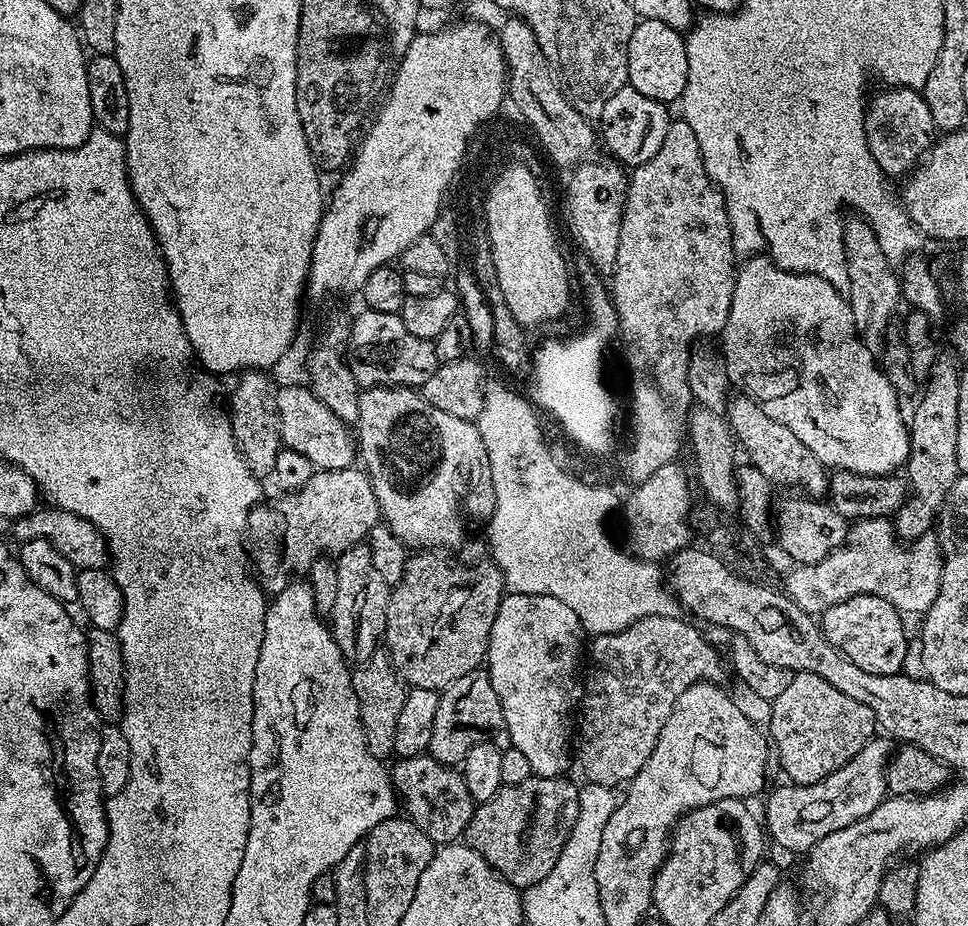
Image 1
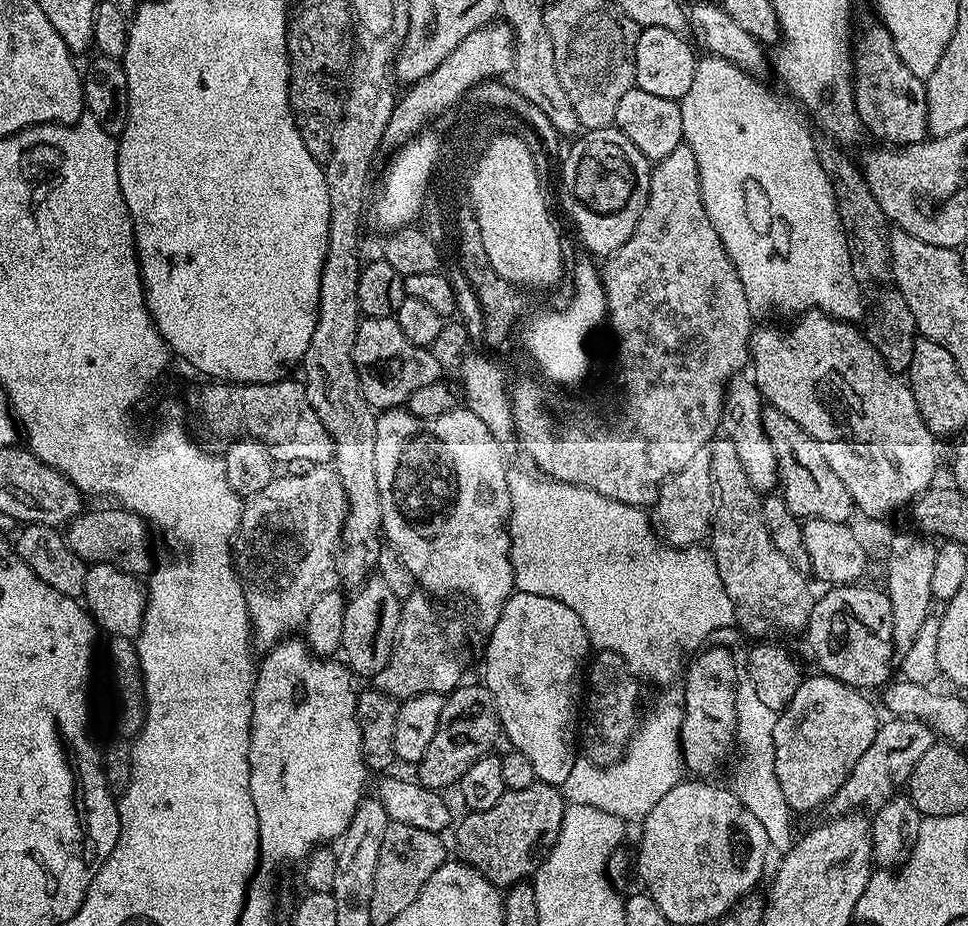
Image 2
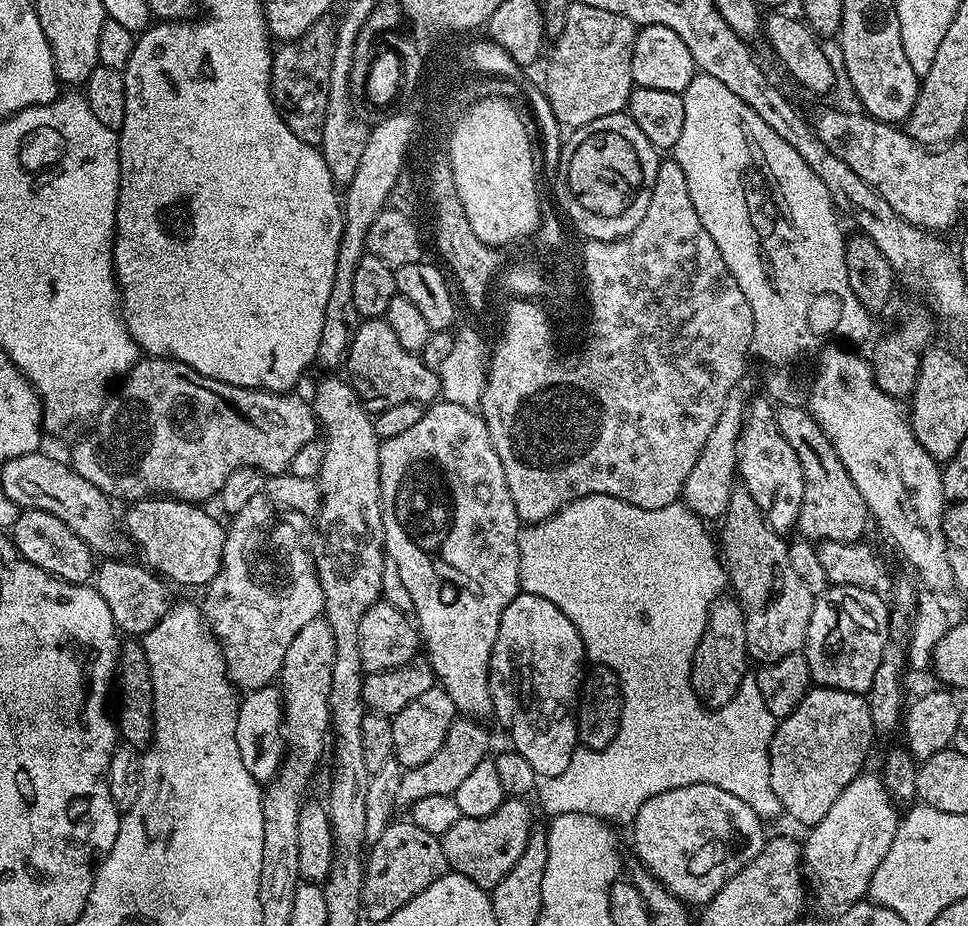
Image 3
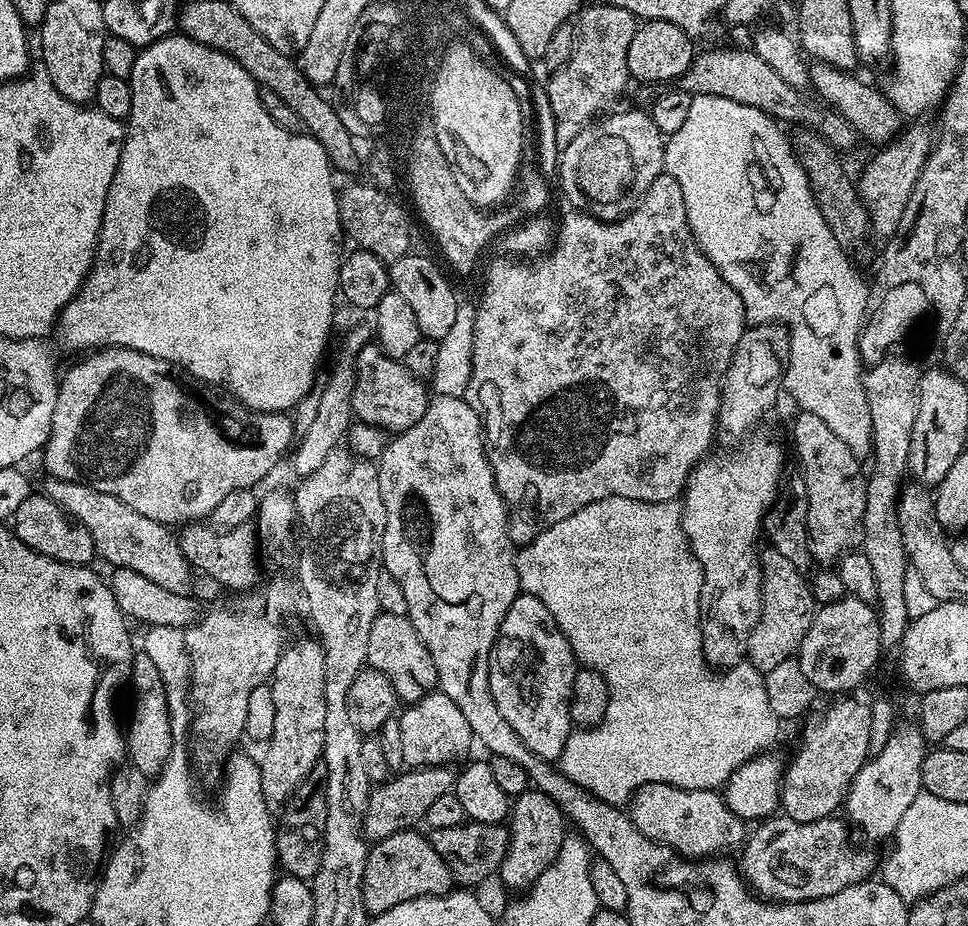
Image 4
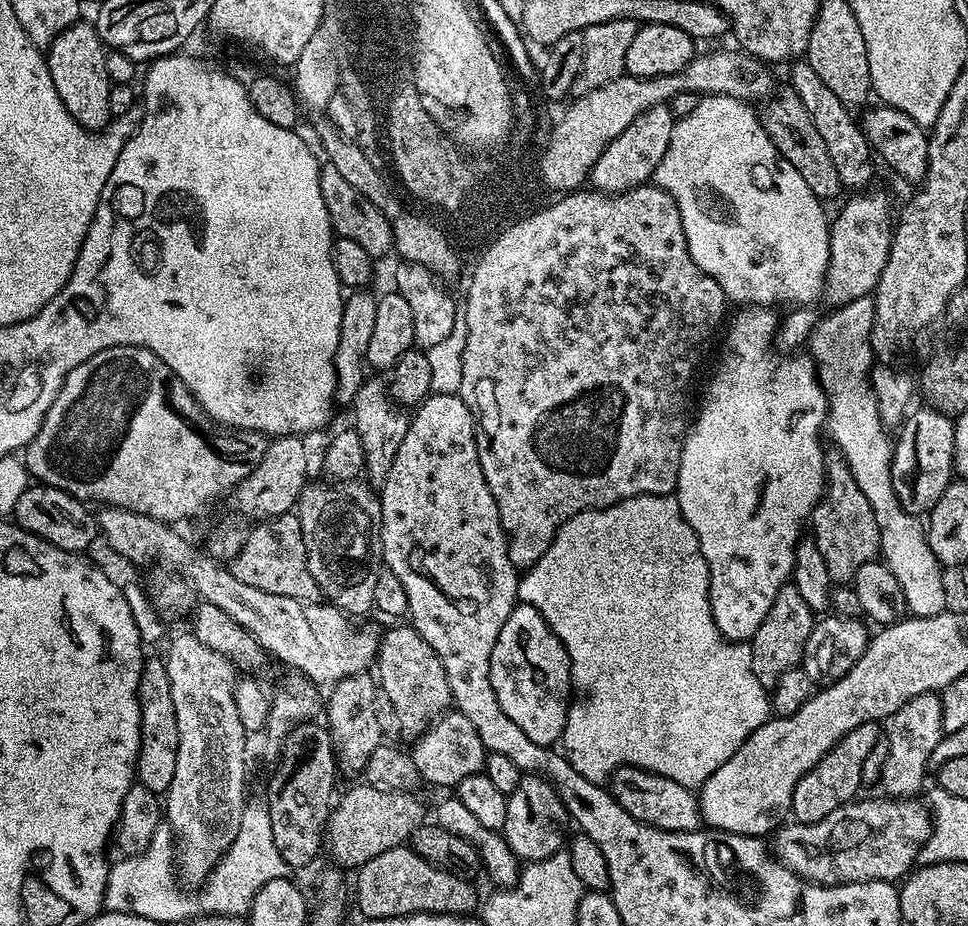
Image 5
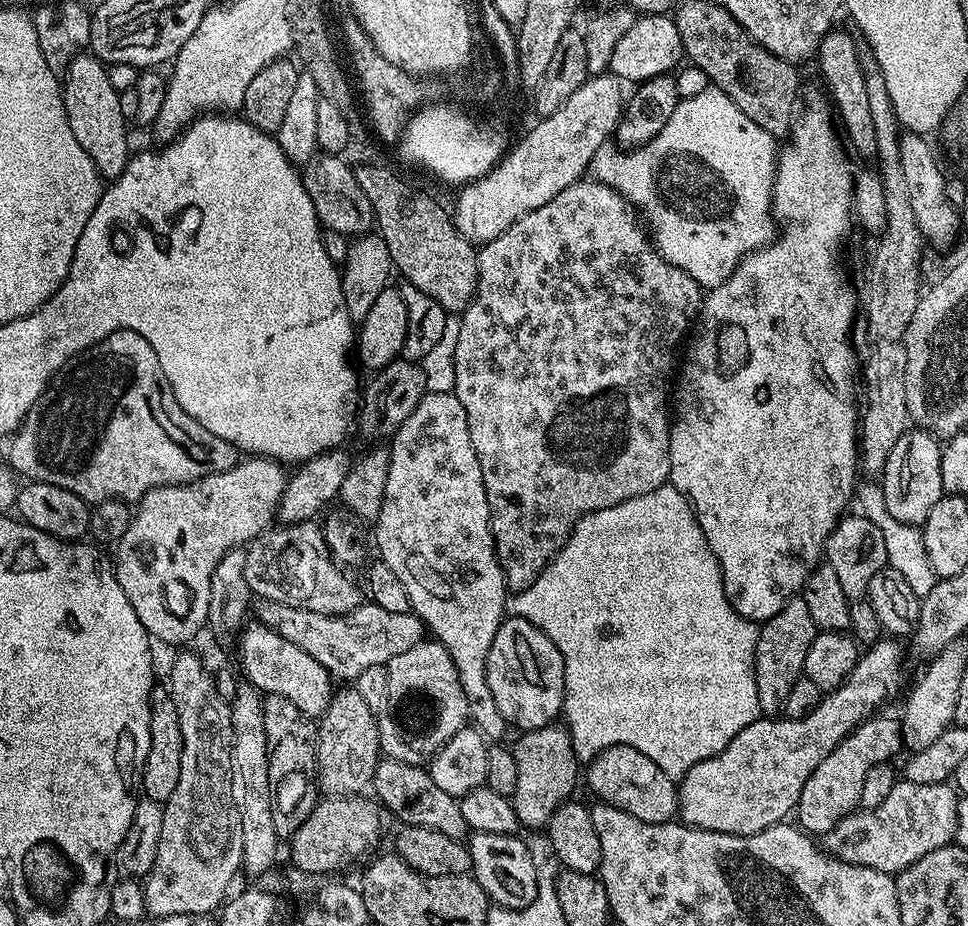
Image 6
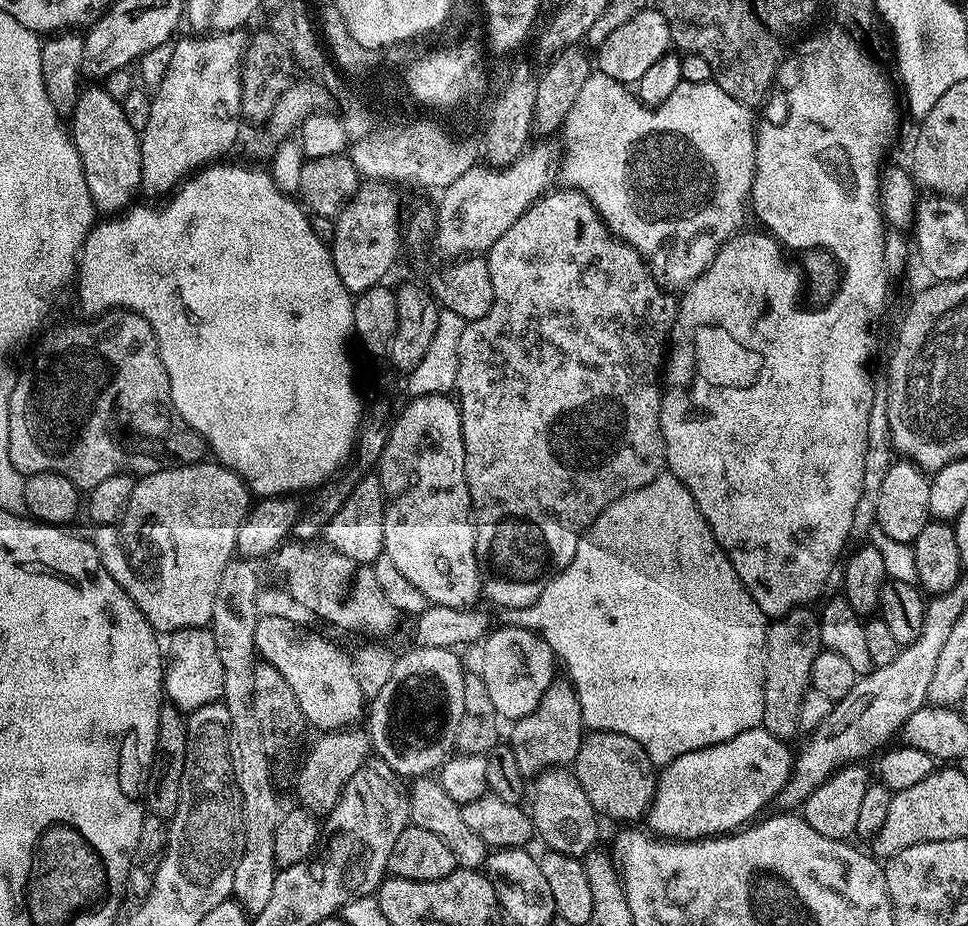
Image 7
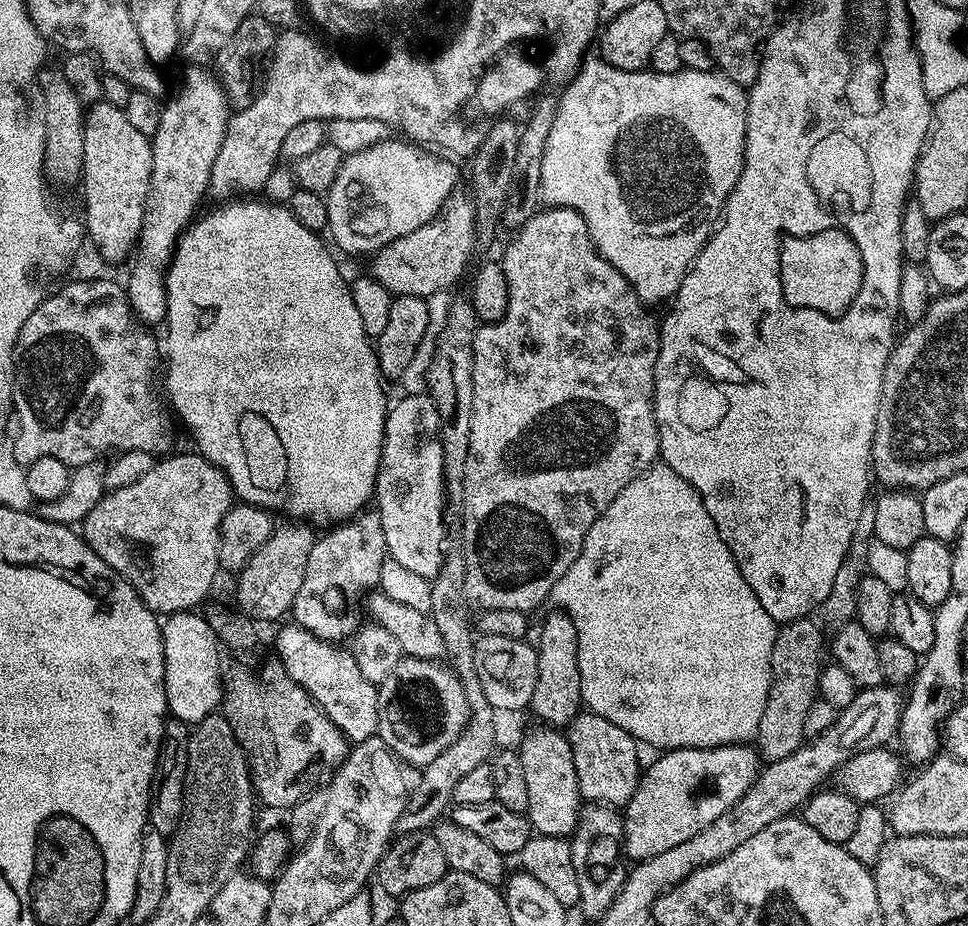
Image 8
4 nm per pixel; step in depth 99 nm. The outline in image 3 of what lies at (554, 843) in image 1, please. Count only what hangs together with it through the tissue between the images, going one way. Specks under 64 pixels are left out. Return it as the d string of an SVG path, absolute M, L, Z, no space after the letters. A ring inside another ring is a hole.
M505 798L502 806L486 818L461 816L444 829L440 837L442 854L446 854L449 869L474 882L479 888L490 890L510 874L510 869L526 850L526 842L534 831L532 808L524 798Z

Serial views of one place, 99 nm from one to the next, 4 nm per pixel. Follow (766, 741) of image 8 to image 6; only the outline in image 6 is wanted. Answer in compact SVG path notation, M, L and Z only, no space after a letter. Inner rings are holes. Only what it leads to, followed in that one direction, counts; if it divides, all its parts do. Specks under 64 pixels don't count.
M793 598L778 610L770 619L759 625L758 646L756 647L756 685L760 711L765 717L772 718L783 709L786 698L794 682L804 675L806 650L814 642L817 634L814 618L810 618L810 609L802 598Z

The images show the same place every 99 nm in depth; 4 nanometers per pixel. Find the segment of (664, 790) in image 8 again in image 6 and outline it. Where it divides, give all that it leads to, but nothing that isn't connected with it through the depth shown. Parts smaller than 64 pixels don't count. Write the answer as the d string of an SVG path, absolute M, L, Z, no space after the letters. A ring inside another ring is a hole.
M881 638L871 645L869 652L865 651L860 659L856 661L854 670L843 684L833 692L827 693L817 704L814 710L810 710L802 718L761 718L753 722L750 726L746 726L746 730L742 730L736 735L726 746L726 750L722 750L718 754L714 754L710 758L706 758L702 762L698 762L694 766L690 766L690 770L678 782L678 791L680 793L680 806L678 816L683 823L689 828L705 828L711 832L725 832L726 834L734 834L735 836L749 836L750 834L758 834L762 830L766 830L770 826L787 821L789 817L795 813L796 803L800 800L802 794L802 786L806 786L806 778L810 778L810 774L814 774L814 770L818 770L818 762L822 762L822 758L826 758L826 754L832 751L842 743L854 729L864 723L865 720L877 715L881 711L880 708L892 694L897 690L898 684L904 680L904 652L900 649L901 641L896 638Z

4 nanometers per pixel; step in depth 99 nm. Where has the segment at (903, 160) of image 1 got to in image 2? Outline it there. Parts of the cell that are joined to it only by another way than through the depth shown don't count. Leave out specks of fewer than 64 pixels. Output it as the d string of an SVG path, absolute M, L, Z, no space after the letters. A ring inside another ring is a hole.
M879 22L868 24L859 29L854 40L852 53L852 98L854 112L862 123L868 127L872 136L877 136L879 143L884 146L903 146L906 144L920 144L928 136L928 111L926 110L925 81L916 77L914 72L902 62L898 50L894 46L892 36L887 28Z

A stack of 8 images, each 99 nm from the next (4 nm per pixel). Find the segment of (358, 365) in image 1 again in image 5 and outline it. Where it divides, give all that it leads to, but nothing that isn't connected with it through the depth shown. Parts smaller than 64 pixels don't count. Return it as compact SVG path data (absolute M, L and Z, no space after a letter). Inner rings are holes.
M372 378L365 379L364 385L352 399L350 411L353 420L351 423L356 429L358 438L362 438L363 475L373 489L379 490L384 487L386 474L390 474L390 466L394 466L394 458L398 455L398 446L402 446L402 438L406 438L409 413L404 413L407 411L392 399L388 393L387 383L383 379L372 380Z

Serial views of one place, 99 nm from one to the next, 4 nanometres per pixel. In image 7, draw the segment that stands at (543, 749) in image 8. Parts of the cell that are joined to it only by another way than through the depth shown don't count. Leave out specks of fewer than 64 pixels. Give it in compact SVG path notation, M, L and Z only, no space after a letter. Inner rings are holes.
M564 766L546 769L531 781L530 800L531 796L532 827L545 849L583 858L597 847L596 839L600 836L600 828L596 825L598 813L590 806L590 798L586 798L586 790L582 790L582 782L578 782L575 771Z

